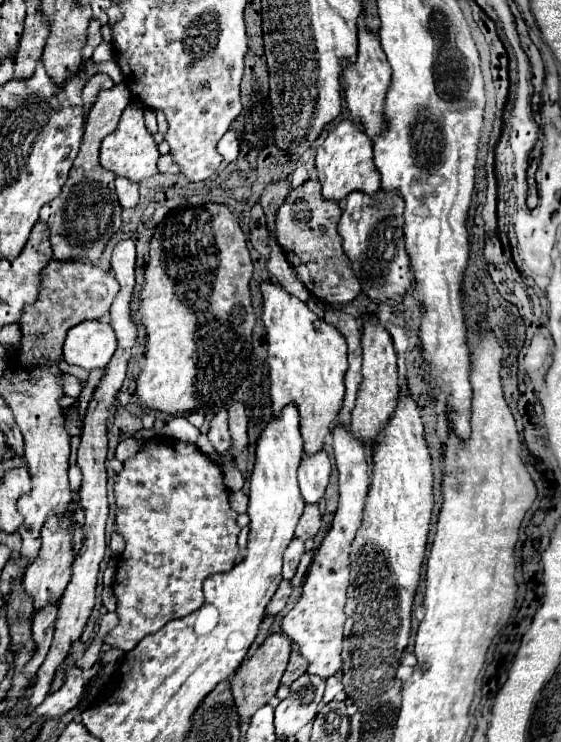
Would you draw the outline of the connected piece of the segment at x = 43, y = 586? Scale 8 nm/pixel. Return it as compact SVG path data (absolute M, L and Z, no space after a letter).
M69 506L67 510L59 512L59 514L49 514L45 520L45 526L41 528L41 550L39 556L35 558L33 564L29 564L25 578L23 578L23 586L29 594L35 596L35 610L41 610L41 606L45 606L51 600L59 600L63 590L69 584L71 578L71 566L75 560L75 552L73 552L73 524L75 524L75 510L81 506Z

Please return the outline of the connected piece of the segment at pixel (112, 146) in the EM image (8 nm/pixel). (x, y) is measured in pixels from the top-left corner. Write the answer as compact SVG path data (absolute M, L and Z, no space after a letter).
M139 104L127 106L123 110L117 130L111 132L101 144L101 166L105 170L115 172L117 176L129 178L131 182L141 182L141 180L157 174L157 158L159 158L159 150L157 150L153 136L145 128L143 106L139 106Z

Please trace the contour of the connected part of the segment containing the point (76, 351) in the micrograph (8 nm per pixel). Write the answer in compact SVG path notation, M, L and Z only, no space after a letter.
M93 320L73 326L63 346L63 360L85 370L105 368L117 348L115 332L109 324Z

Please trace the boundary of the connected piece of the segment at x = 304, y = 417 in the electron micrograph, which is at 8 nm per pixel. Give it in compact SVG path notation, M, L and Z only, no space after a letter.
M261 284L263 292L263 324L267 328L269 342L269 378L271 378L271 402L273 412L279 416L287 404L295 404L301 416L301 434L305 440L305 452L317 454L325 446L325 438L337 424L339 410L345 398L345 372L347 342L337 328L329 326L317 314L313 314L305 302L287 294L279 284Z

